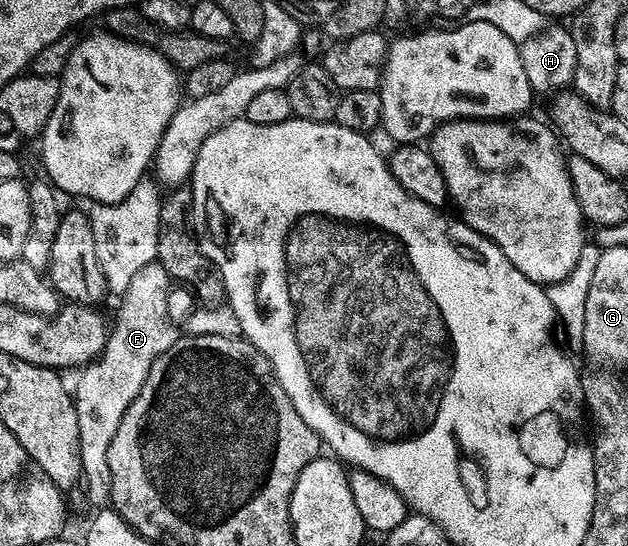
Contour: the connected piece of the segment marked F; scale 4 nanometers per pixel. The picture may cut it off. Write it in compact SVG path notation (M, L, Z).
M158 261L146 264L146 268L141 270L130 280L130 288L126 288L126 292L119 295L118 302L120 307L116 310L116 323L111 323L108 339L104 341L104 351L100 353L99 358L95 362L83 367L79 371L80 379L76 382L76 390L74 386L74 401L76 411L78 412L78 432L80 433L80 451L82 452L82 486L83 489L88 489L88 502L92 508L104 508L109 505L112 497L112 481L110 480L110 464L108 463L108 453L110 452L110 440L114 440L114 432L118 432L118 424L122 424L122 416L126 416L126 408L130 408L130 404L136 398L140 397L142 392L142 384L146 384L146 376L150 372L150 368L154 364L154 360L158 360L158 356L162 356L162 352L169 350L176 343L178 331L172 323L172 318L168 315L168 289L174 286L174 280L166 272L166 268Z

